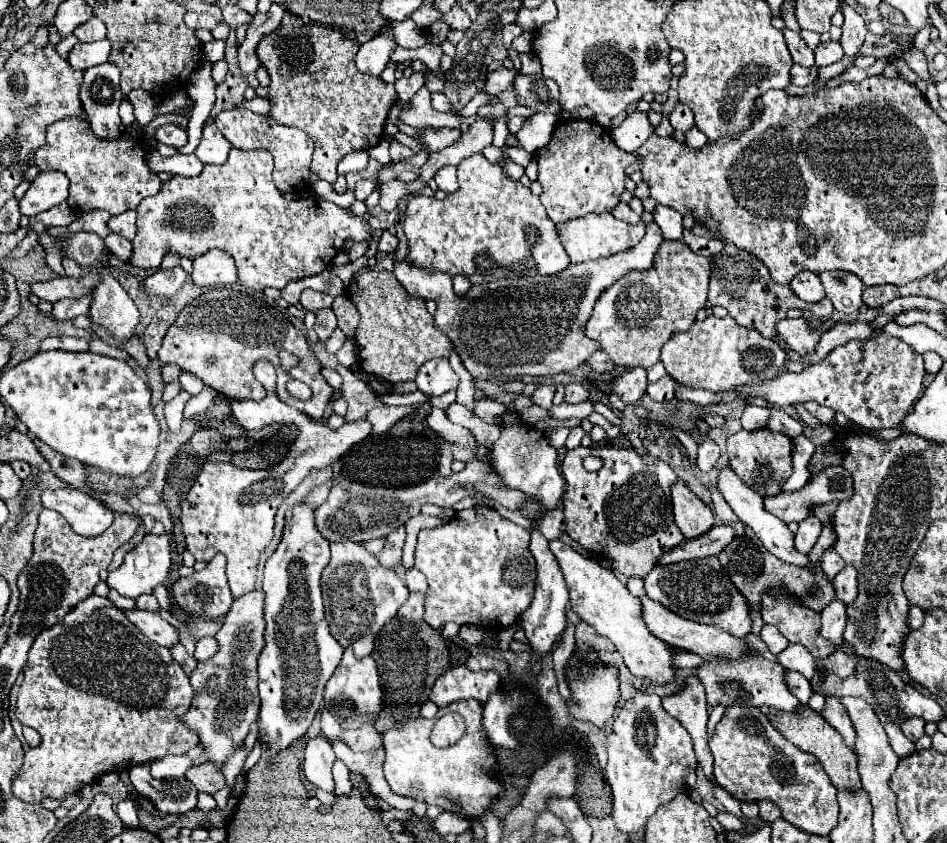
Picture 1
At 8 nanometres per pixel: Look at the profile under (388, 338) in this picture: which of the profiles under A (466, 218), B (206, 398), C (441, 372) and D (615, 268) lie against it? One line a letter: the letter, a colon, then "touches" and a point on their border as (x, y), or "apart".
A: apart
B: apart
C: touches (429, 360)
D: touches (406, 289)

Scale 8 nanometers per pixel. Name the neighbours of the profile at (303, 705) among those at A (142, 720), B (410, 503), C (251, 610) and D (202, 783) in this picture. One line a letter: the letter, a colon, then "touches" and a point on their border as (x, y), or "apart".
A: apart
B: touches (317, 528)
C: touches (259, 654)
D: apart

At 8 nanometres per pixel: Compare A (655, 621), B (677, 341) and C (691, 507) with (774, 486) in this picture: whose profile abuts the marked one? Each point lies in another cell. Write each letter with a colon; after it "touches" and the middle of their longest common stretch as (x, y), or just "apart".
A: apart
B: apart
C: apart

